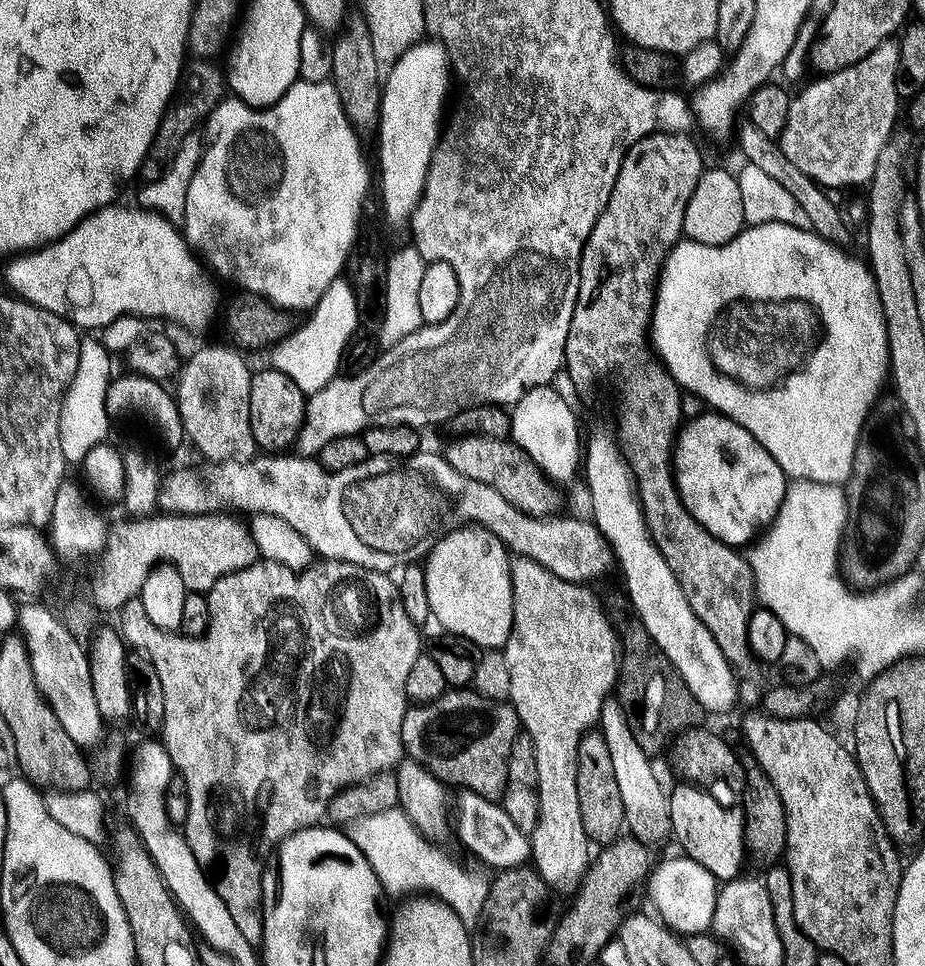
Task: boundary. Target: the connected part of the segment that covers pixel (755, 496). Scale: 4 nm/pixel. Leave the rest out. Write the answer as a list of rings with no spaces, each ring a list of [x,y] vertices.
[[[704,410],[701,416],[694,417],[689,424],[687,421],[681,427],[672,454],[672,466],[686,510],[690,510],[690,514],[694,514],[694,518],[698,518],[698,522],[702,522],[702,526],[706,526],[706,530],[710,530],[710,534],[723,544],[747,545],[753,537],[767,529],[784,500],[786,477],[782,466],[778,466],[776,459],[756,441],[750,430],[734,422],[731,416],[721,416],[715,410]]]

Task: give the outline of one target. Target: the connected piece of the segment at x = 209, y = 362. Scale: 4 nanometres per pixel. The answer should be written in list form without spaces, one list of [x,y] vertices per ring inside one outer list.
[[[200,348],[189,360],[187,357],[178,373],[180,385],[174,388],[174,395],[190,444],[192,440],[193,446],[208,462],[233,460],[233,465],[239,466],[253,459],[258,449],[250,430],[252,372],[239,356],[241,353],[232,348]]]

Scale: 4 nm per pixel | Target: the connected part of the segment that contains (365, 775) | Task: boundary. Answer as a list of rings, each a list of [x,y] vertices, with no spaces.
[[[267,558],[257,559],[255,564],[246,566],[242,570],[234,570],[230,574],[226,574],[222,578],[218,578],[218,582],[214,582],[212,589],[208,591],[208,629],[203,636],[185,636],[177,634],[176,632],[164,632],[158,626],[154,626],[154,622],[150,622],[150,618],[146,618],[146,610],[142,610],[142,602],[135,598],[128,600],[118,610],[120,616],[120,624],[118,623],[118,631],[124,638],[125,645],[133,652],[140,652],[150,662],[153,663],[154,668],[158,672],[159,681],[162,682],[163,701],[165,702],[165,717],[158,729],[158,735],[164,739],[164,748],[168,751],[168,760],[176,767],[178,775],[184,779],[184,792],[188,795],[188,813],[184,816],[184,826],[182,824],[182,833],[186,842],[189,843],[190,850],[194,852],[194,857],[197,858],[201,867],[207,873],[211,880],[213,889],[218,892],[219,898],[225,902],[226,907],[239,929],[239,933],[243,935],[245,940],[252,945],[259,945],[264,939],[264,886],[263,878],[266,871],[264,865],[264,856],[273,855],[274,849],[286,839],[287,836],[292,836],[296,832],[300,832],[303,828],[315,828],[321,823],[320,820],[329,811],[333,798],[343,790],[349,788],[352,784],[361,784],[364,780],[369,780],[371,776],[377,776],[379,772],[386,772],[395,769],[396,765],[400,763],[402,757],[405,755],[406,749],[402,742],[402,718],[404,711],[410,706],[408,695],[406,694],[406,678],[410,675],[410,669],[414,666],[414,658],[418,658],[422,654],[422,640],[420,644],[421,629],[410,618],[410,614],[406,614],[406,610],[402,606],[402,598],[400,597],[400,589],[395,579],[391,580],[391,575],[388,572],[375,572],[369,568],[363,568],[357,564],[351,564],[345,560],[326,560],[321,559],[319,562],[313,562],[307,568],[302,568],[297,571],[295,568],[279,564]]]

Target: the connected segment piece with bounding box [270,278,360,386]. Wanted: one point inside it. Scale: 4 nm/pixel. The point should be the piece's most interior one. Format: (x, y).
(313, 353)

